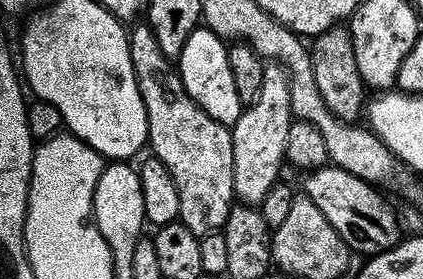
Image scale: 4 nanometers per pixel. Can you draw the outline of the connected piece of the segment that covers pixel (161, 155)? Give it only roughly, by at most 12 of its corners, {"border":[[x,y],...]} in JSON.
{"border":[[150,23],[127,40],[150,154],[178,222],[222,232],[237,199],[228,124],[189,97]]}

